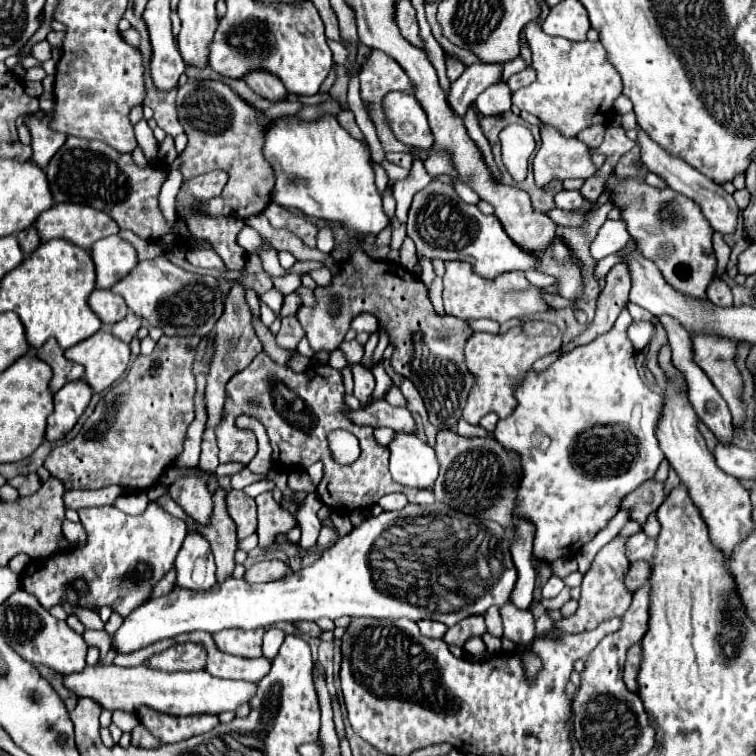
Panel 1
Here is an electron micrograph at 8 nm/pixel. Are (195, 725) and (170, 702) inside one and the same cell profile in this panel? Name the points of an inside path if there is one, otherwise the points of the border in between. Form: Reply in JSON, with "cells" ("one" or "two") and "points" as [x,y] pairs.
{"cells":"two","points":[[135,712],[141,705],[146,705],[150,708],[155,708],[157,711],[165,712],[166,714],[174,716],[200,715],[201,713],[218,715]]}

